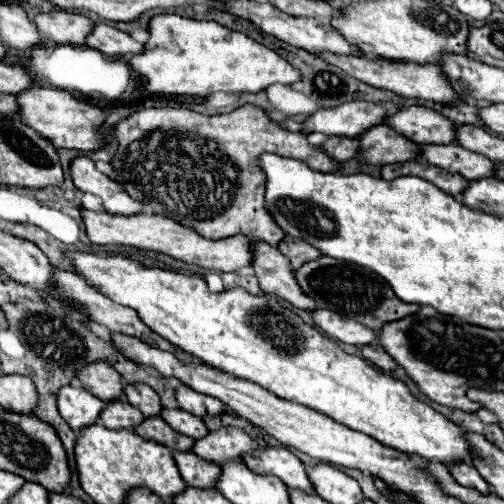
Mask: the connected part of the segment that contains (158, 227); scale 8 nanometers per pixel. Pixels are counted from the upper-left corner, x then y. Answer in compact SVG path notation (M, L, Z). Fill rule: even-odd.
M81 210L83 222L87 226L87 236L93 244L125 244L135 246L143 250L155 250L169 254L177 260L183 260L185 264L201 266L207 270L217 272L235 272L239 268L253 264L253 238L251 236L233 236L225 240L207 240L201 234L197 234L193 228L185 228L183 224L177 224L175 220L169 220L167 216L157 214L137 214L137 216L117 216L109 212L91 212Z

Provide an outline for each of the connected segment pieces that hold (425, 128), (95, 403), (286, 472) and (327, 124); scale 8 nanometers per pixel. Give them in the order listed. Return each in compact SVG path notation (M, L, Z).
M409 106L389 116L389 126L403 132L415 144L451 144L455 142L455 126L441 112L429 110L425 106Z
M63 386L57 392L57 410L73 432L79 432L79 428L85 428L87 424L95 424L103 408L105 402L83 388Z
M255 448L255 452L247 452L243 460L253 468L253 472L273 474L289 488L313 492L313 486L305 476L303 462L289 448Z
M351 102L337 108L319 110L305 122L305 128L321 132L325 136L357 138L369 128L385 124L385 120L387 110L383 106L377 106L373 102Z

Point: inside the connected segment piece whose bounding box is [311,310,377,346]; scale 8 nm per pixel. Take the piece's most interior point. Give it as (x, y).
(338, 327)

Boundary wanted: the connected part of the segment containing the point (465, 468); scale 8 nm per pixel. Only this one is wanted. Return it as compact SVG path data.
M467 460L467 462L453 462L449 464L449 474L453 476L453 480L465 488L475 488L479 492L487 492L489 490L489 484L485 484L485 480L481 478L481 474L473 468L473 464Z

